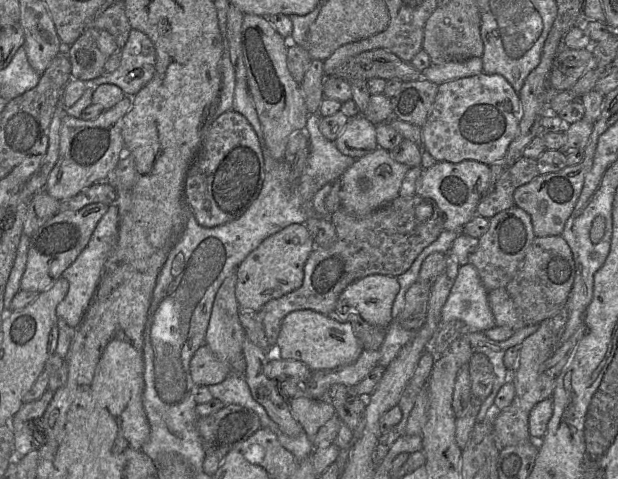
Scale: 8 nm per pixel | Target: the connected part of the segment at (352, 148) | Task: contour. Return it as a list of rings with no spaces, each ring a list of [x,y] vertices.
[[[360,113],[348,119],[334,143],[342,154],[355,159],[363,157],[378,147],[376,125]]]

